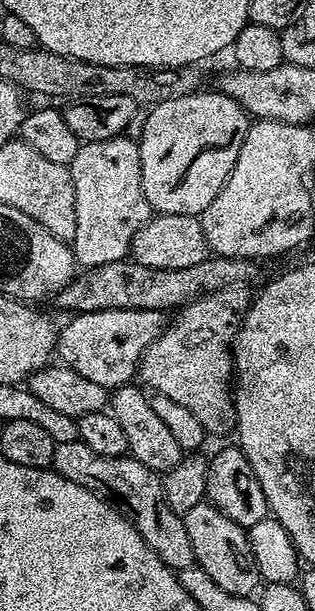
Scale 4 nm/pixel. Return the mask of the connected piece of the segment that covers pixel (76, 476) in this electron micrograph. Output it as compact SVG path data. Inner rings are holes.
M77 440L73 443L61 443L55 446L53 468L55 472L60 473L65 479L77 483L86 489L93 489L100 495L107 495L107 492L111 492L112 495L110 494L110 496L113 498L114 504L126 514L131 524L134 525L135 530L141 535L143 542L147 544L171 570L178 571L188 569L189 566L195 564L193 543L189 543L189 531L185 531L183 518L169 507L169 503L163 494L162 476L158 473L154 473L149 467L145 467L145 463L141 463L136 457L130 455L121 457L97 455L97 451L90 450L89 447L85 447L83 441Z

